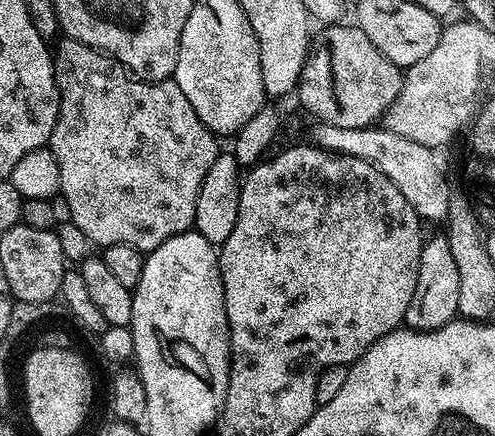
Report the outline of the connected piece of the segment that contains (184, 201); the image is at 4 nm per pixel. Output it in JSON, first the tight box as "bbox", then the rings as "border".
{"bbox":[49,38,221,254],"border":[[[66,38],[60,39],[59,45],[54,45],[53,59],[55,62],[55,81],[59,87],[59,117],[53,126],[53,134],[49,141],[49,149],[60,166],[60,188],[58,193],[65,196],[69,202],[72,218],[70,223],[83,236],[88,236],[93,243],[103,248],[114,244],[133,246],[138,252],[144,254],[153,251],[161,242],[173,238],[182,232],[189,232],[194,229],[195,215],[197,214],[197,194],[201,190],[201,182],[205,182],[205,174],[209,174],[209,166],[221,154],[216,133],[211,132],[197,118],[197,110],[189,106],[189,98],[181,94],[181,86],[177,86],[174,79],[169,80],[140,80],[132,78],[127,69],[119,64],[106,52],[99,52],[88,44],[82,44],[76,40]]]}

